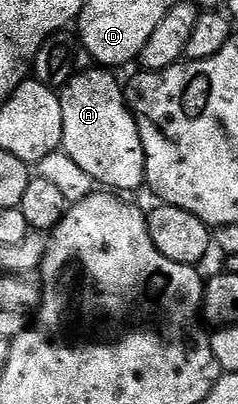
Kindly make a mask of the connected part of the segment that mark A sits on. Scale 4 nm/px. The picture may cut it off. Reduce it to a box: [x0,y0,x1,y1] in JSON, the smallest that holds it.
[59,67,147,191]

